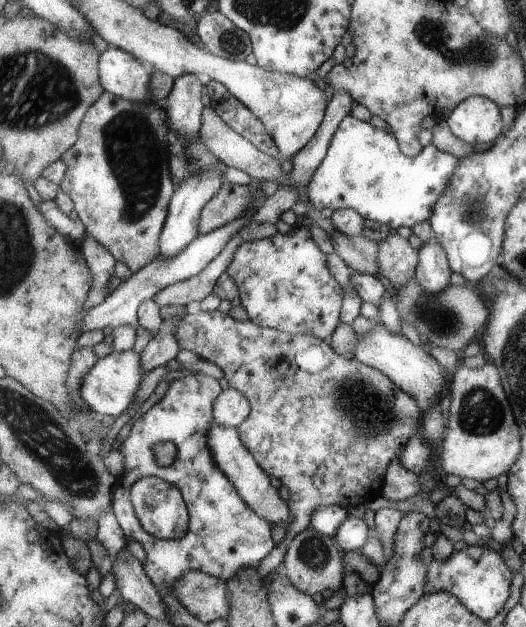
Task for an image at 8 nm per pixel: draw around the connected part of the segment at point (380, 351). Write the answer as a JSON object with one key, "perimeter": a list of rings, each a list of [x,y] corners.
{"perimeter":[[[378,322],[366,337],[360,337],[357,334],[355,345],[357,348],[356,360],[388,375],[402,390],[418,400],[422,412],[427,413],[433,407],[438,407],[444,392],[451,396],[451,384],[455,371],[452,372],[451,379],[448,379],[446,367],[442,366],[434,356],[430,356],[428,352],[412,344],[401,333],[392,334],[381,322]]]}

